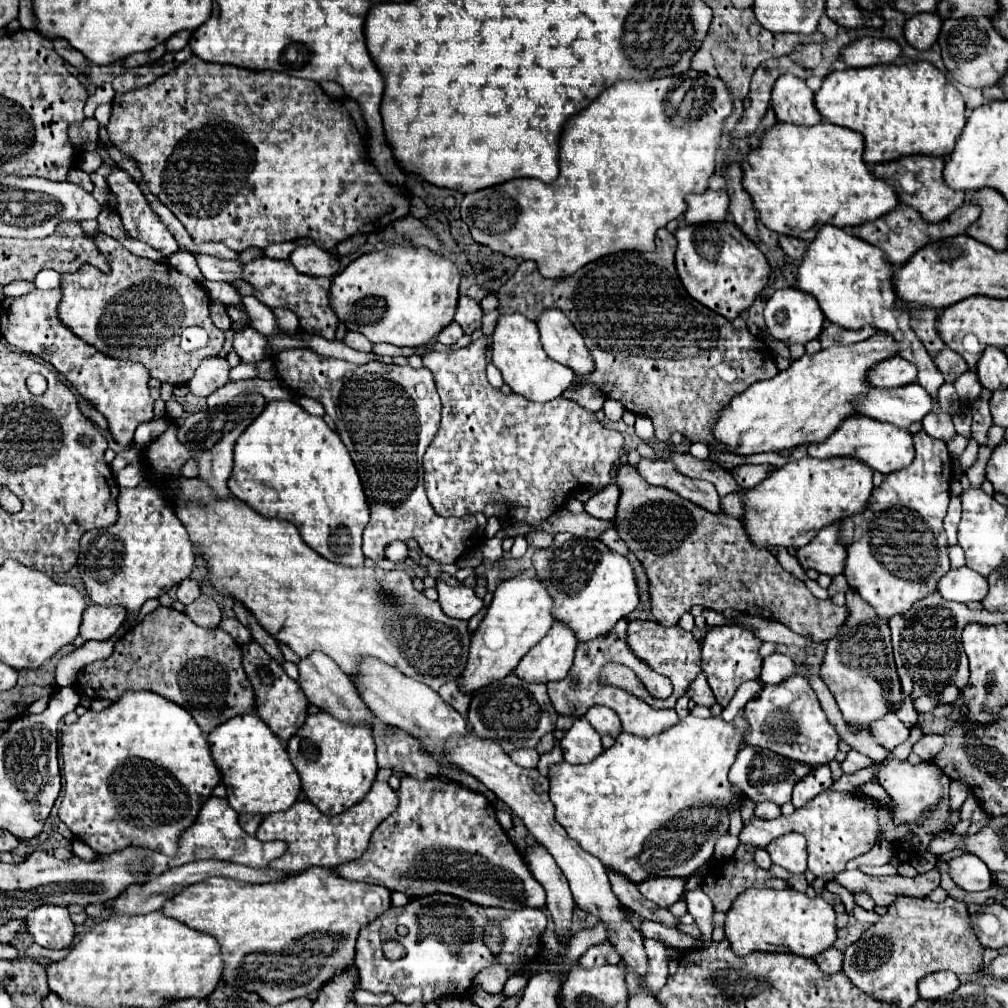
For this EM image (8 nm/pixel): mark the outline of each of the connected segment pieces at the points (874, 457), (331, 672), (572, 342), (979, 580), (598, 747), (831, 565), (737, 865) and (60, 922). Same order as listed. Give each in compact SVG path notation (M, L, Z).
M865 415L845 419L845 423L841 423L841 427L833 435L829 435L829 439L825 439L821 443L811 443L807 447L807 453L811 457L817 457L817 459L839 457L839 455L855 457L855 459L867 463L873 471L881 471L885 475L893 473L897 469L909 467L911 461L915 459L913 435L907 429L901 429L901 427L897 427L893 423L875 421L871 417L865 417Z
M313 651L311 655L299 659L297 669L299 669L299 683L303 681L303 693L307 695L307 699L313 705L317 705L317 707L325 709L327 713L335 715L337 719L343 719L343 721L349 721L349 723L371 723L369 709L365 707L363 699L359 697L351 677L347 677L337 667L337 663L333 663L333 659L329 659L327 655L323 655L319 651Z
M545 309L537 319L537 329L551 359L571 367L577 375L593 371L595 363L583 343L583 337L573 327L573 323L569 323L569 317L563 311Z
M969 567L951 569L939 581L939 593L945 599L957 601L957 603L965 603L965 605L985 599L987 591L989 591L987 579L981 577L979 573L975 573Z
M585 717L575 719L573 727L567 729L565 737L561 739L561 749L567 763L589 763L603 753L601 735L593 731Z
M835 521L823 527L809 545L797 549L797 559L801 567L815 569L831 577L843 573L847 547L839 541L839 533L841 533L841 521Z
M725 861L725 865L707 875L701 885L701 889L713 901L715 911L729 911L737 895L749 887L785 889L787 883L775 879L769 871L759 869L753 861Z
M41 905L27 915L27 933L41 947L65 949L75 937L75 923L67 907Z

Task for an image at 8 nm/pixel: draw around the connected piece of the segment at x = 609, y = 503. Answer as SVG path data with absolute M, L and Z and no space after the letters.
M615 483L603 487L601 491L597 491L587 503L585 503L585 511L597 519L613 519L615 511L617 511L617 499L619 499L621 491Z

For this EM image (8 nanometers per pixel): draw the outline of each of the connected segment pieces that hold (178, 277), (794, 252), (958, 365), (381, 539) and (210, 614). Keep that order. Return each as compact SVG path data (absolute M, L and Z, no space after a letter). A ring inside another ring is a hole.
M97 233L95 243L109 259L117 259L117 265L111 261L113 271L109 275L97 271L93 265L61 275L63 299L59 305L59 319L97 351L109 357L139 361L149 369L151 377L163 383L185 385L199 361L209 355L219 355L225 341L225 333L211 323L209 295L203 285L167 263L155 263L133 255L105 233ZM189 325L203 327L209 333L209 343L203 349L185 353L179 347L179 337Z
M779 235L779 245L781 249L791 257L791 259L801 259L805 249L807 249L807 243L801 241L801 239L795 239L795 237L789 237L789 235Z
M947 347L935 357L935 365L943 373L943 377L945 377L947 383L953 383L961 373L967 371L965 359L961 355L957 355L955 351L947 349Z
M285 349L279 351L279 361L275 355L275 367L279 371L279 377L285 379L285 383L295 391L297 395L305 395L311 399L317 399L327 415L337 425L337 431L345 443L345 447L351 453L351 459L355 461L355 467L359 471L371 519L363 531L363 553L365 557L379 561L383 559L385 545L393 541L409 541L415 539L421 547L421 551L431 557L433 561L441 563L455 563L459 555L467 549L479 543L483 539L483 526L487 519L482 513L465 515L465 517L441 517L433 511L425 487L423 487L423 475L421 475L421 457L429 443L433 441L439 419L441 419L441 401L435 391L435 381L429 369L413 369L409 365L387 365L381 361L369 361L367 365L351 365L341 359L323 357L311 349Z
M203 595L197 597L193 603L189 603L185 607L185 613L193 619L193 623L197 623L199 627L205 627L205 629L215 629L219 627L219 621L221 621L221 611L217 607L217 603Z

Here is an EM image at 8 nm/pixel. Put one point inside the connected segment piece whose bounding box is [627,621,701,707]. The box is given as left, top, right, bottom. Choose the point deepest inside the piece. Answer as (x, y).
(671, 652)

